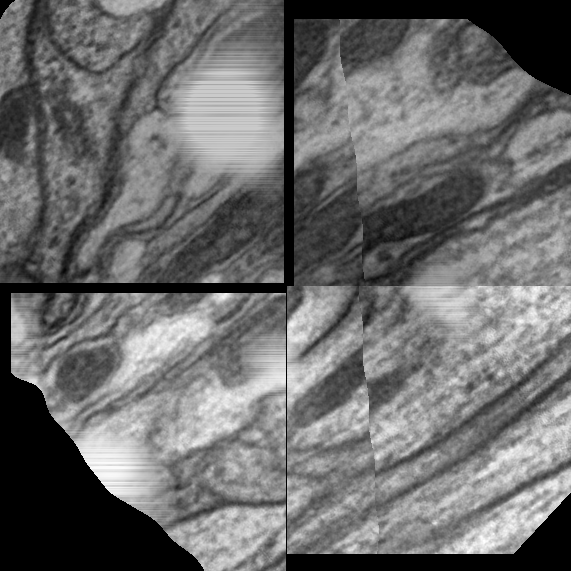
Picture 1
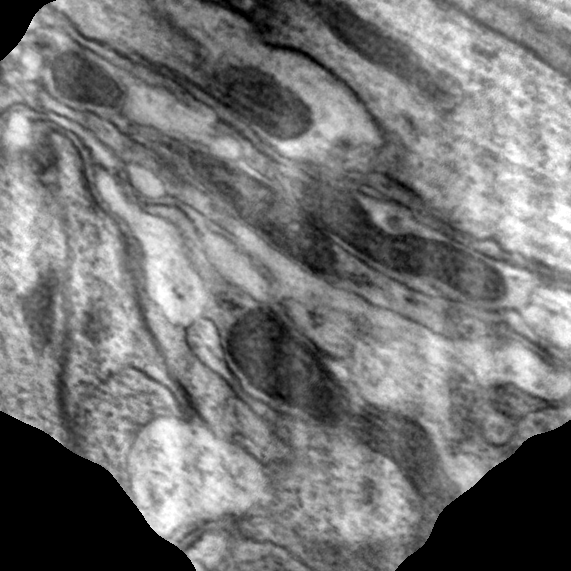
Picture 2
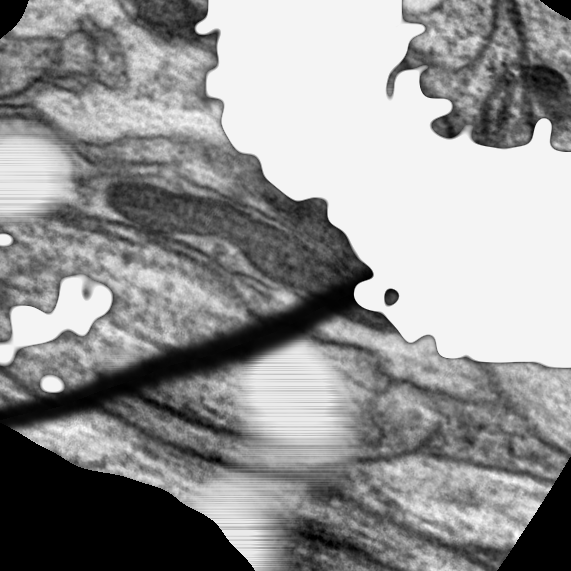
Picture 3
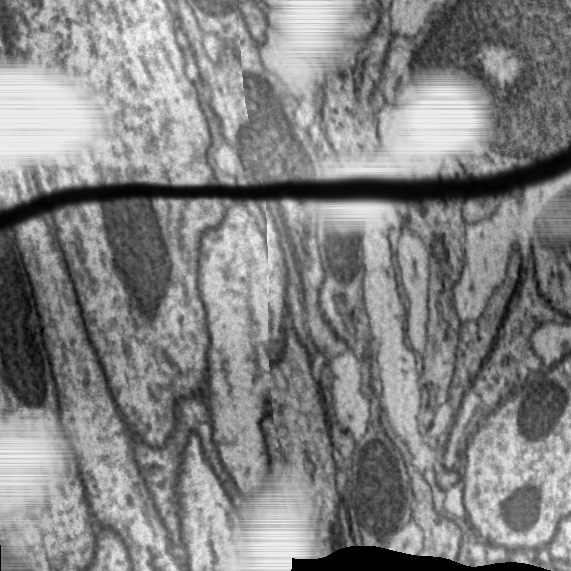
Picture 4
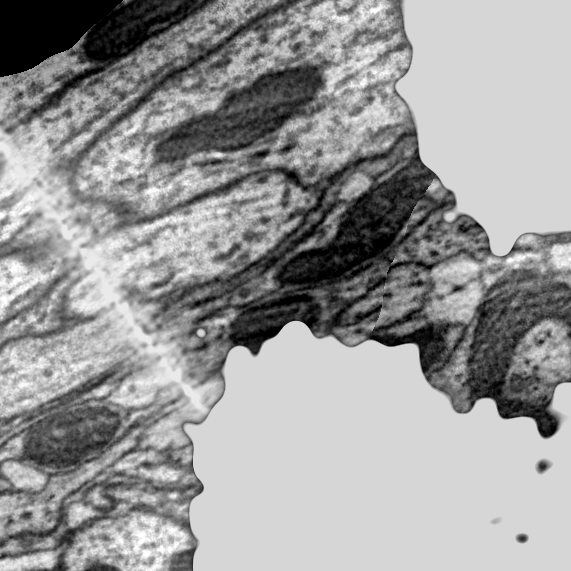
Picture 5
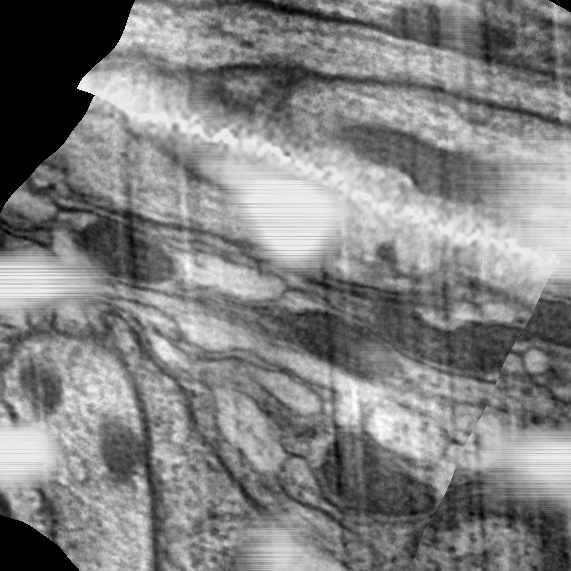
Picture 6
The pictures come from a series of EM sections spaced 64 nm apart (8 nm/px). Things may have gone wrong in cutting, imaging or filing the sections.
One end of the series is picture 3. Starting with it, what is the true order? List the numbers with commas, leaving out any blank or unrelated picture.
3, 1, 2, 6, 5, 4

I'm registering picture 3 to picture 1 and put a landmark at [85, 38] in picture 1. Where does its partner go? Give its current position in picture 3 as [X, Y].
[464, 29]

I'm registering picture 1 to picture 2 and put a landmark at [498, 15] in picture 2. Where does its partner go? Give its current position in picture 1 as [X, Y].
[498, 416]

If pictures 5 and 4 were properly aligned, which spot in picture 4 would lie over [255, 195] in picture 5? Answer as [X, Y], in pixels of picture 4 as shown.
[221, 279]

